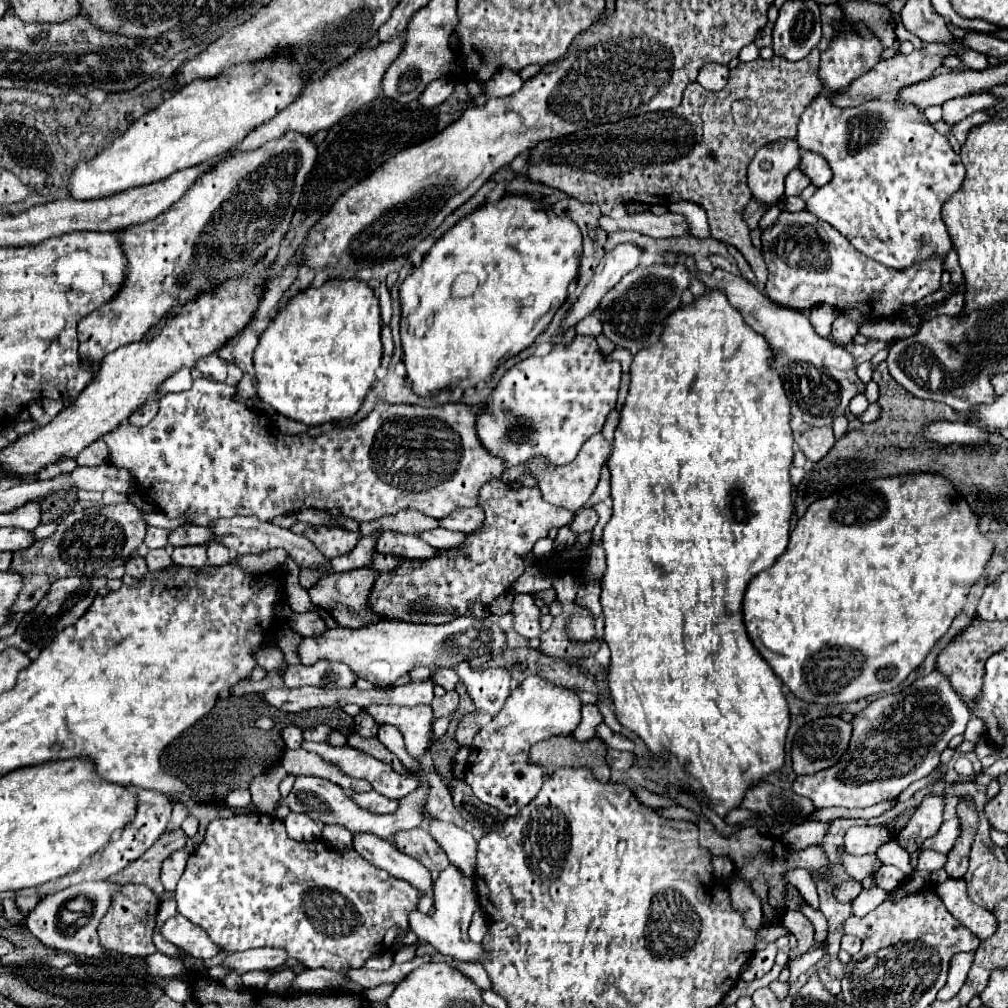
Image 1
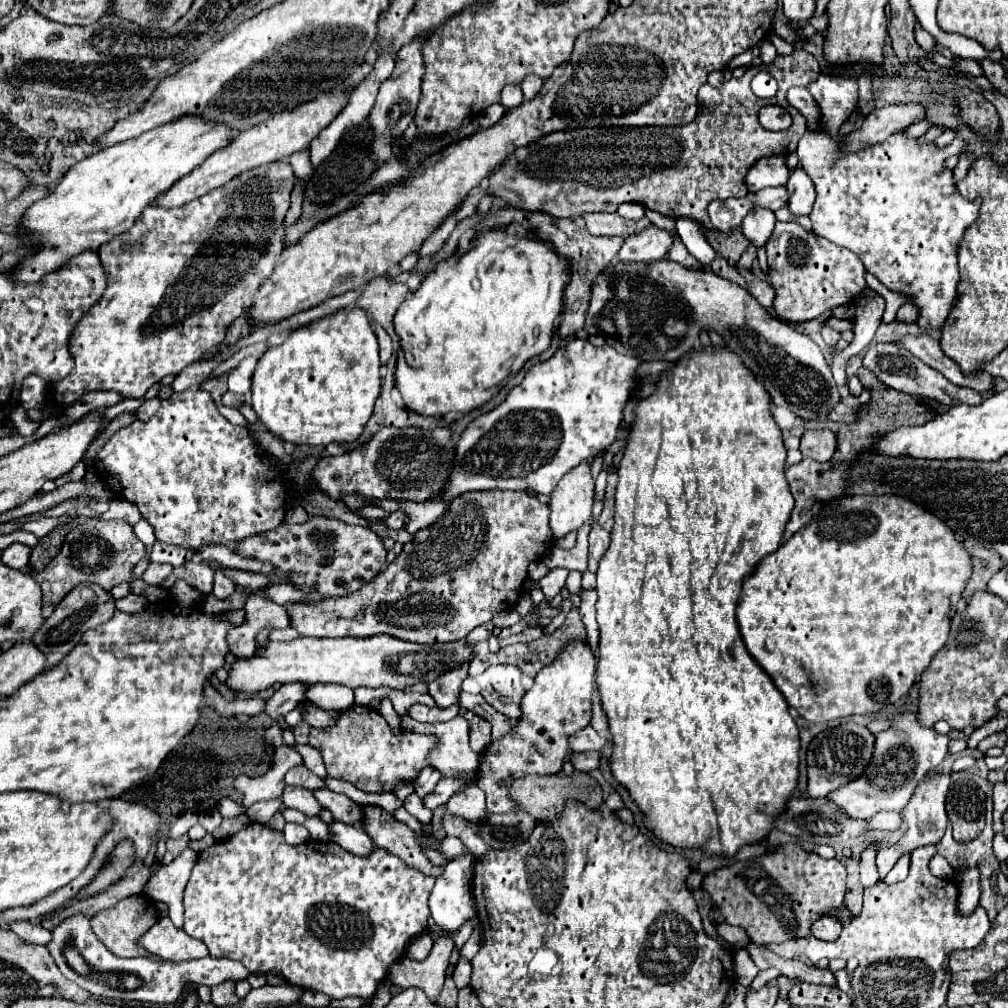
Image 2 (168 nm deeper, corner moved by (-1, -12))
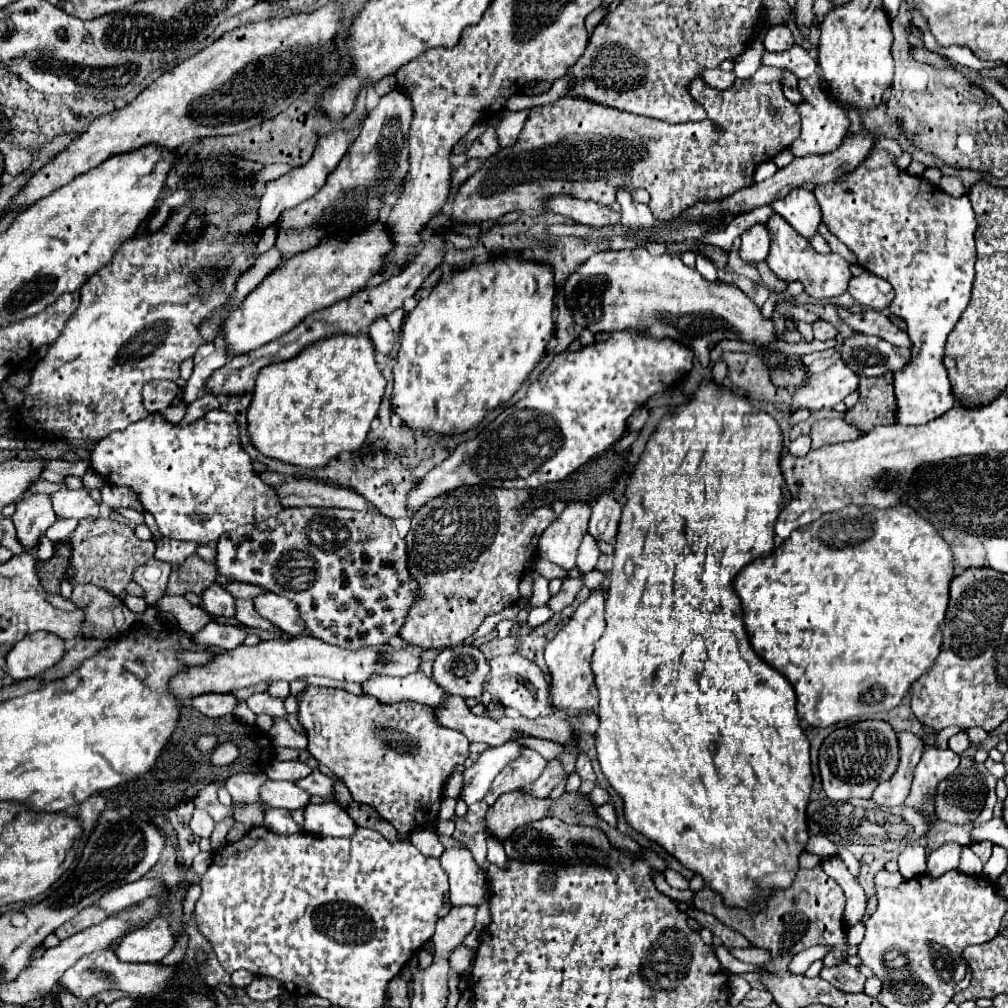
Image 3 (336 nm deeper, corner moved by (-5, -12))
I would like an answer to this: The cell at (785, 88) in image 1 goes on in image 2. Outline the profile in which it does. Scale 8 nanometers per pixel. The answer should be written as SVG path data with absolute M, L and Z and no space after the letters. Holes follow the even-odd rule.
M796 49L792 55L778 55L770 65L752 65L744 71L742 77L732 77L722 87L702 85L698 91L698 115L692 123L680 127L624 127L624 129L574 129L566 133L548 133L542 141L516 149L494 173L488 177L486 193L492 197L504 199L508 205L514 205L522 211L542 211L550 217L580 217L592 211L614 213L620 203L638 203L656 211L664 217L688 217L698 221L704 229L710 229L706 207L714 199L728 197L746 197L748 189L744 177L748 169L762 157L768 155L790 155L796 151L800 137L806 131L806 119L790 109L794 123L786 131L766 131L760 127L758 111L760 107L772 103L774 99L786 101L786 91L790 87L806 87L820 75L818 61L804 49ZM758 71L770 73L778 81L778 91L770 99L756 97L750 89L750 81Z

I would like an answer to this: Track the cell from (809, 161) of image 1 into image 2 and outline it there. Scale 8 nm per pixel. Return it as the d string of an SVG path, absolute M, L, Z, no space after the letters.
M796 169L790 175L790 179L786 183L786 189L790 193L790 205L786 205L788 211L794 217L810 215L812 205L814 205L814 199L816 199L816 191L814 191L814 185L812 185L810 177L806 175L806 171Z

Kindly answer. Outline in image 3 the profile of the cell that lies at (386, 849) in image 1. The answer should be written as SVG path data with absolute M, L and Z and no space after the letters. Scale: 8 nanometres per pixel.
M324 801L306 807L304 829L318 837L352 837L358 827L338 803Z

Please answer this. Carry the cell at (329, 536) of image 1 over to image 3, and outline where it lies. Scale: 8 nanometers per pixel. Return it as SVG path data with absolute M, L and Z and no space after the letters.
M288 507L264 523L242 525L224 533L218 541L216 567L218 573L226 577L262 585L276 595L296 601L300 617L306 623L306 633L348 649L388 643L388 639L402 627L406 609L410 609L410 601L414 601L416 593L416 585L410 581L410 573L406 573L406 543L400 539L394 521L380 513Z

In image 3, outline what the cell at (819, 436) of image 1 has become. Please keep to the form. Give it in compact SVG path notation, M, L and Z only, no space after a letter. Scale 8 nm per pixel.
M828 419L828 421L816 421L810 431L812 449L820 449L824 445L834 443L846 443L860 437L860 431L852 425L846 425L844 419Z

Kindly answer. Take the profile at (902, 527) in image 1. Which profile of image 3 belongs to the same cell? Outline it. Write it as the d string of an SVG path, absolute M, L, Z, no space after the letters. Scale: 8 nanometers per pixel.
M846 505L840 511L824 513L814 523L802 529L796 529L786 541L782 541L780 547L774 549L770 557L758 559L746 565L742 573L738 573L738 577L734 579L734 589L742 601L744 625L746 625L754 651L770 667L780 671L790 681L798 697L798 703L796 703L798 715L806 719L808 725L812 727L830 727L850 717L864 717L878 711L894 709L904 699L910 685L934 665L942 647L940 627L946 617L946 609L950 601L950 583L954 577L956 577L954 555L952 555L950 545L936 531L936 527L930 521L926 521L922 515L918 515L910 505L894 505L886 509L876 509L876 507L866 507L866 505Z

